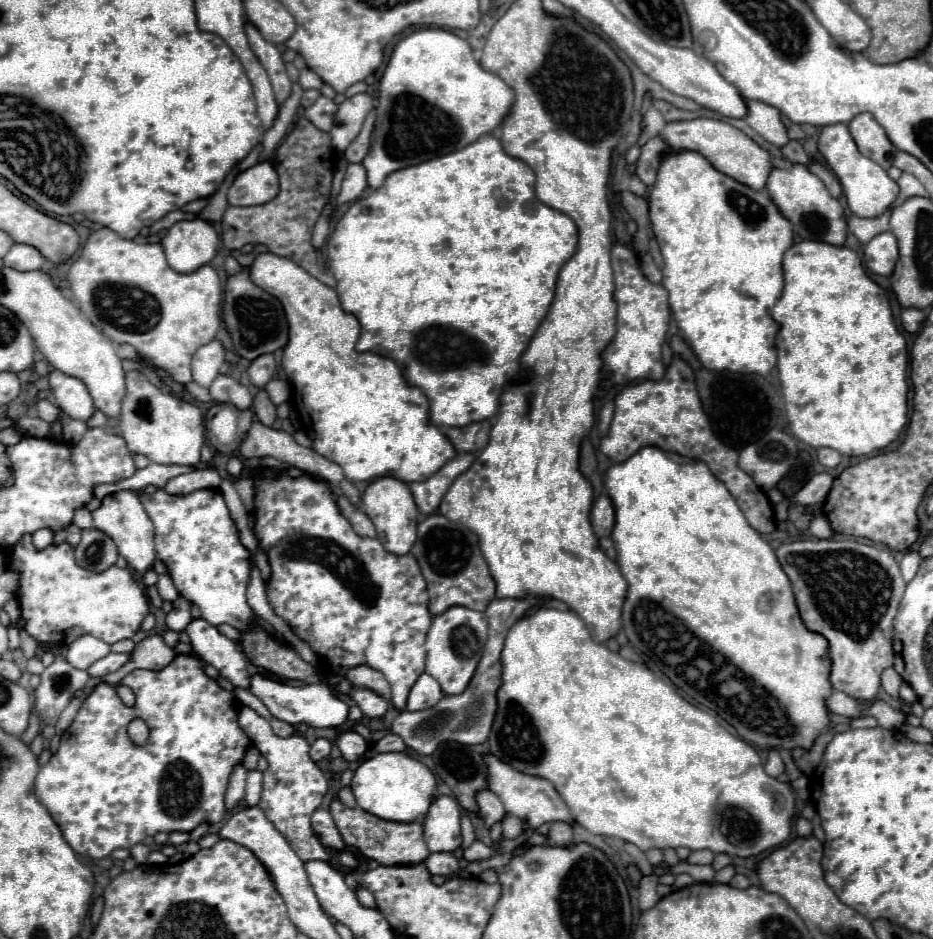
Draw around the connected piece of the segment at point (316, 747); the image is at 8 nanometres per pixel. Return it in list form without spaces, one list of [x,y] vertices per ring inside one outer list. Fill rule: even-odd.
[[[318,738],[318,740],[312,744],[312,748],[310,748],[310,758],[312,758],[314,762],[320,762],[320,760],[324,760],[326,756],[330,756],[330,750],[332,750],[332,742],[328,742],[326,738]]]

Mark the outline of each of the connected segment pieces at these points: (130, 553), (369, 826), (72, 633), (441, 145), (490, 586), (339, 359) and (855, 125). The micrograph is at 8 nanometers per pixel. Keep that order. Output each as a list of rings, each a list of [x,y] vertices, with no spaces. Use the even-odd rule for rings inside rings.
[[[120,490],[116,494],[104,496],[100,508],[92,512],[92,518],[94,518],[94,528],[104,530],[104,534],[108,534],[116,542],[118,552],[128,560],[128,566],[132,570],[136,570],[138,574],[144,574],[154,564],[154,558],[156,558],[154,556],[154,526],[146,510],[142,508],[138,492]]]
[[[340,800],[330,804],[330,814],[344,838],[344,842],[356,848],[362,856],[372,858],[380,864],[418,864],[424,862],[430,854],[428,846],[424,846],[422,824],[420,822],[384,822],[382,818],[362,810],[362,808],[346,808]]]
[[[24,534],[24,538],[18,544],[10,546],[10,548],[4,548],[4,552],[8,556],[10,568],[16,574],[20,574],[16,598],[20,602],[20,612],[22,612],[22,620],[24,620],[22,628],[40,646],[60,648],[60,646],[64,646],[64,642],[70,644],[76,636],[82,636],[82,634],[92,634],[92,636],[96,636],[96,638],[100,638],[100,640],[104,640],[108,644],[114,644],[118,640],[132,638],[140,630],[140,624],[142,624],[144,616],[150,610],[144,590],[134,580],[134,576],[132,576],[132,572],[128,568],[110,566],[108,570],[104,570],[104,574],[92,574],[92,572],[76,566],[74,550],[66,542],[64,544],[52,544],[48,548],[44,548],[44,550],[36,550],[32,546],[32,536]]]
[[[426,28],[402,38],[396,44],[380,80],[376,130],[372,132],[370,152],[362,162],[368,172],[370,188],[380,188],[384,178],[400,168],[456,152],[470,142],[476,142],[482,134],[492,132],[500,126],[500,122],[504,122],[508,110],[512,110],[512,98],[514,94],[510,86],[506,86],[496,74],[482,70],[482,66],[472,56],[470,44],[460,36],[440,28]]]
[[[430,514],[418,524],[418,540],[412,546],[420,570],[428,584],[428,610],[432,616],[442,614],[450,606],[466,606],[470,610],[484,612],[488,602],[496,598],[496,582],[492,582],[488,564],[480,554],[476,534],[466,526],[444,518],[442,514]]]
[[[270,252],[260,254],[254,260],[250,266],[250,278],[284,306],[288,318],[288,344],[286,354],[282,356],[282,368],[292,384],[290,404],[300,418],[302,430],[310,436],[312,448],[324,458],[336,462],[350,482],[368,482],[386,476],[388,472],[406,484],[420,482],[436,474],[444,462],[458,454],[452,450],[452,442],[444,438],[442,430],[430,422],[428,398],[420,388],[406,382],[394,360],[372,352],[356,352],[360,322],[354,314],[342,310],[334,288],[316,280],[292,260]]]
[[[858,114],[848,122],[848,130],[858,146],[858,150],[866,156],[878,162],[884,170],[892,166],[892,158],[896,148],[892,142],[888,142],[888,136],[884,134],[884,128],[872,118],[872,114]]]

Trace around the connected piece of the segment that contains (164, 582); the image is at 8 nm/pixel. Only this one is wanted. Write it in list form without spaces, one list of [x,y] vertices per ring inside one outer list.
[[[162,574],[156,586],[158,586],[158,592],[160,592],[162,600],[172,602],[172,598],[178,598],[178,590],[176,590],[176,586],[174,586],[174,582],[172,582],[172,578],[168,574]]]

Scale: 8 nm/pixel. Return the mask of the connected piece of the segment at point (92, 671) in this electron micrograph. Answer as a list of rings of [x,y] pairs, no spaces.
[[[110,652],[108,656],[96,660],[90,668],[88,668],[88,674],[94,678],[94,676],[106,676],[110,672],[116,672],[124,662],[128,660],[128,654],[114,654]]]

